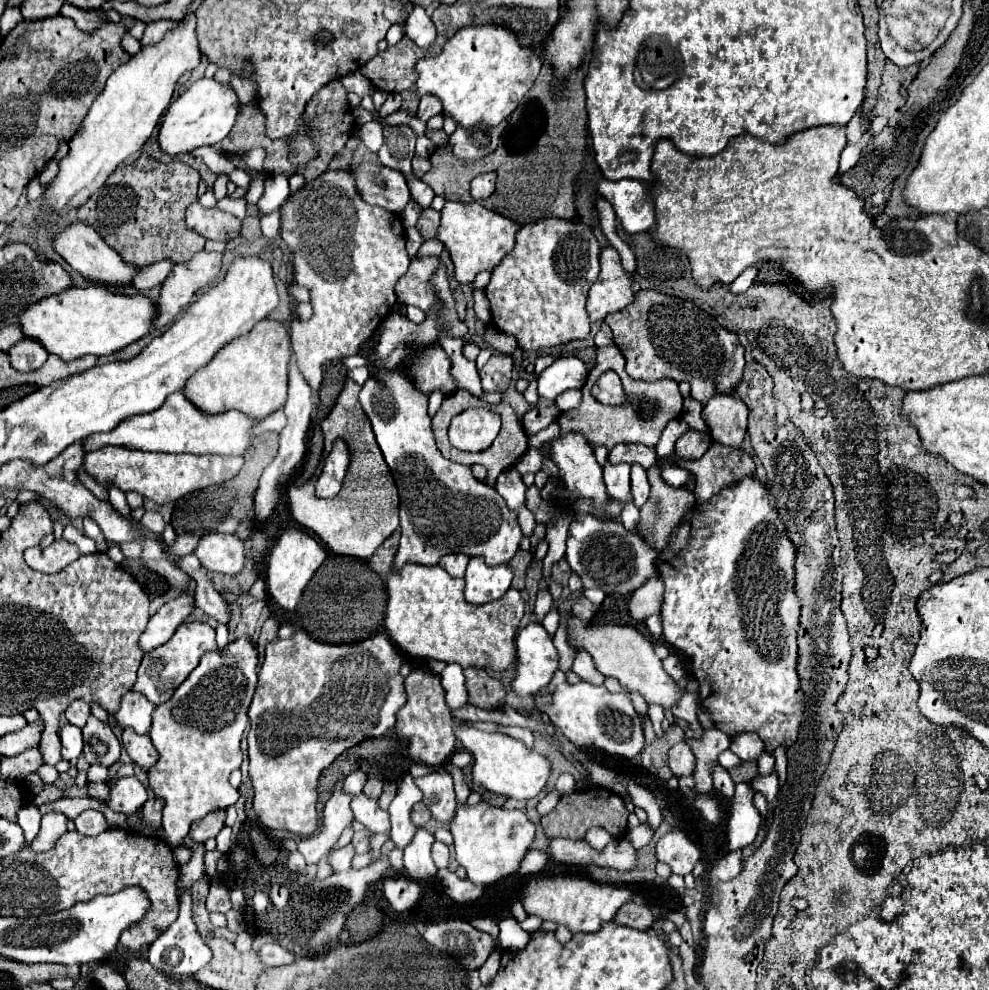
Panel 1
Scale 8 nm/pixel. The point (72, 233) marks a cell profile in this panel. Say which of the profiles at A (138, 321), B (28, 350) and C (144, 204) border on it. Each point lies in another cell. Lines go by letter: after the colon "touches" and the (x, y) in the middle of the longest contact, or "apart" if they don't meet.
A: touches (105, 286)
B: apart
C: touches (107, 244)

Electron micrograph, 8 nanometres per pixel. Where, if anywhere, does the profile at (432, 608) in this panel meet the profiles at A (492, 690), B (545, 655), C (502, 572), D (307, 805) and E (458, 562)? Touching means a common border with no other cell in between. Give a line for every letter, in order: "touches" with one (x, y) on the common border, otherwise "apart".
A: touches (476, 666)
B: touches (515, 647)
C: touches (479, 604)
D: touches (393, 642)
E: touches (448, 573)

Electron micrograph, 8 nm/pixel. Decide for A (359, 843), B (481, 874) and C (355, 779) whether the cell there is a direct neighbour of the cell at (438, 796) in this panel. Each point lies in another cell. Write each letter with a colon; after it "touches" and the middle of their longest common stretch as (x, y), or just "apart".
A: apart
B: touches (453, 816)
C: apart

